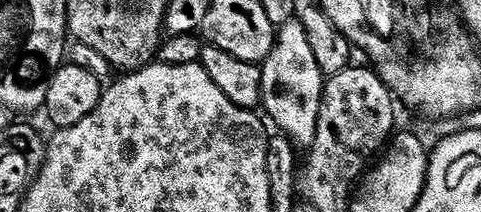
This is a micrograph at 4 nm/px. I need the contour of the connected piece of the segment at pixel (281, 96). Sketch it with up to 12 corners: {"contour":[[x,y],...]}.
{"contour":[[297,16],[261,63],[265,117],[313,147],[324,75]]}

